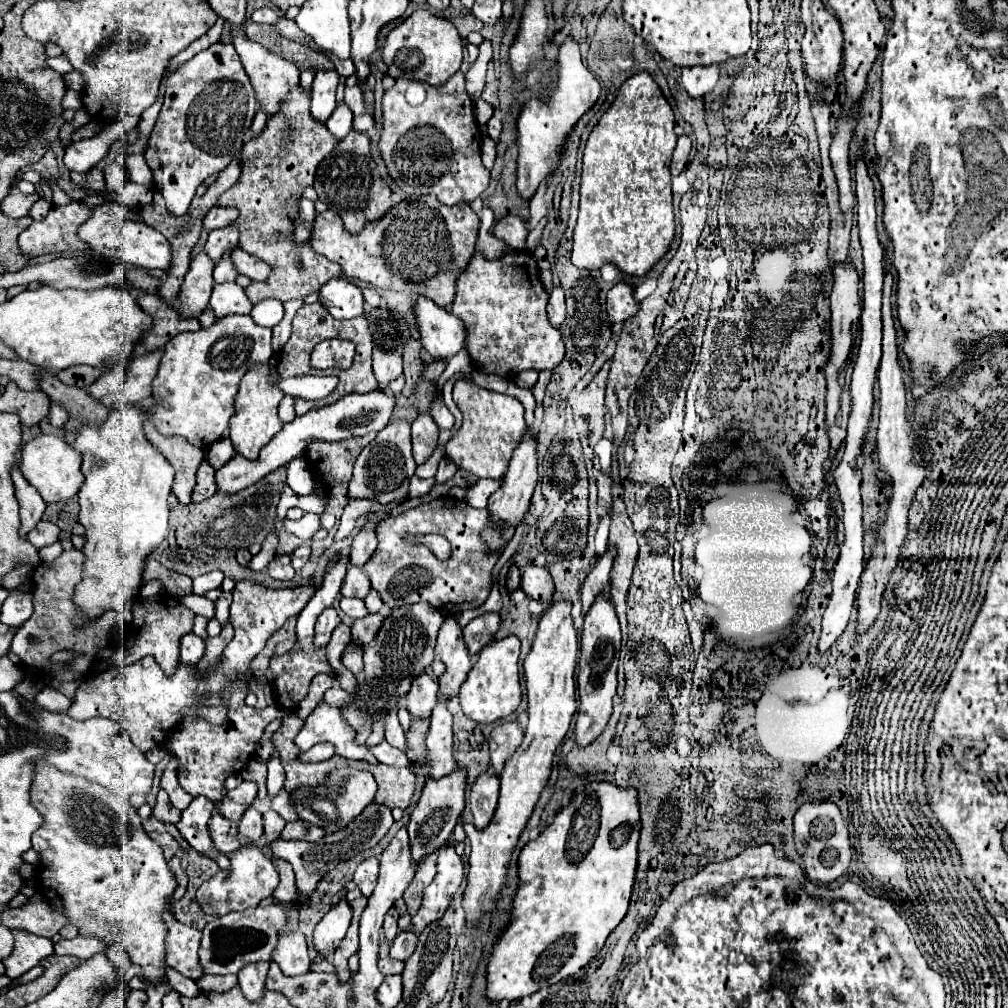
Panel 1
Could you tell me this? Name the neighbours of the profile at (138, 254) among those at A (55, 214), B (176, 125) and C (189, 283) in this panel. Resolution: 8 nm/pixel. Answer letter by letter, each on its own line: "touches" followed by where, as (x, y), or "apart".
A: touches (79, 229)
B: apart
C: apart

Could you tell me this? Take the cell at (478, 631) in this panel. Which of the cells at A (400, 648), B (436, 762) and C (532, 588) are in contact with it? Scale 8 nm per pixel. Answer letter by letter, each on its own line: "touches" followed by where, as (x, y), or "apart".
A: apart
B: apart
C: apart

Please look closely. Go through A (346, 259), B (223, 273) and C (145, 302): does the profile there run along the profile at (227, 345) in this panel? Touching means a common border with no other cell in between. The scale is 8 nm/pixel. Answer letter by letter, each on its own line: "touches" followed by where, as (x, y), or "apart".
A: apart
B: apart
C: touches (179, 333)

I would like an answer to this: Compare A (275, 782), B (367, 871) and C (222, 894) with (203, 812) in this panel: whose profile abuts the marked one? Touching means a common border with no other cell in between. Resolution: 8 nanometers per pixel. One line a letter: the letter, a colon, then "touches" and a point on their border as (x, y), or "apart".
A: apart
B: apart
C: touches (230, 864)

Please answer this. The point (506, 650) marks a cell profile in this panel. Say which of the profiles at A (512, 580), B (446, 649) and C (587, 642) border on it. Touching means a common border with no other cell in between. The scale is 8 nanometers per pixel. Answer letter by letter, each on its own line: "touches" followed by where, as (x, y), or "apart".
A: apart
B: touches (466, 676)
C: apart

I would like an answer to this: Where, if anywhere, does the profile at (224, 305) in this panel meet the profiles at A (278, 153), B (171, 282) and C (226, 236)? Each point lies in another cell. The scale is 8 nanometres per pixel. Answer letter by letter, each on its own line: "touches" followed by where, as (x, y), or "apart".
A: touches (247, 296)
B: apart
C: apart

